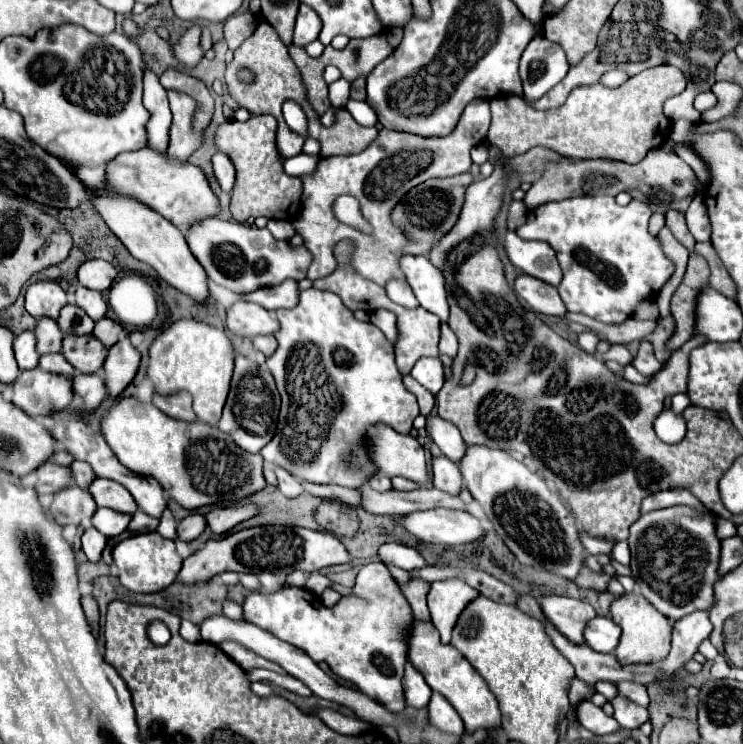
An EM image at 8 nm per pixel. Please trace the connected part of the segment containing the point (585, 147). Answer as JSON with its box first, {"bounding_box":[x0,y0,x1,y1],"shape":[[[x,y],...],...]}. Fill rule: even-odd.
{"bounding_box":[488,65,686,163],"shape":[[[660,65],[634,75],[619,87],[608,88],[600,83],[577,87],[568,95],[564,105],[548,111],[534,109],[516,95],[496,97],[490,101],[492,123],[488,143],[500,147],[504,157],[522,155],[528,149],[542,145],[574,159],[604,157],[624,163],[638,163],[650,149],[660,147],[668,139],[672,121],[664,115],[662,105],[666,99],[682,93],[684,87],[686,79],[680,69]],[[636,87],[640,87],[640,91],[636,91]]]}

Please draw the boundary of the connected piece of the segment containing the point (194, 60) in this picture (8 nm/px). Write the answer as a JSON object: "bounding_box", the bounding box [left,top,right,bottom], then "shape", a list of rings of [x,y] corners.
{"bounding_box":[172,25,204,69],"shape":[[[194,25],[190,27],[174,45],[172,45],[172,51],[176,55],[176,59],[186,65],[188,69],[196,67],[200,63],[200,59],[204,57],[204,51],[200,47],[200,27]]]}

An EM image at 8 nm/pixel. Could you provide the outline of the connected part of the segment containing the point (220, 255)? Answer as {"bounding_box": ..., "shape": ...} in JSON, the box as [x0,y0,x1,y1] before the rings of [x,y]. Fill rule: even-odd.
{"bounding_box":[186,217,312,295],"shape":[[[216,217],[190,225],[186,243],[208,277],[238,295],[256,291],[260,287],[280,285],[286,279],[300,281],[306,277],[308,263],[312,261],[304,247],[290,247],[286,241],[276,241],[268,229],[258,229],[236,221],[222,221]]]}

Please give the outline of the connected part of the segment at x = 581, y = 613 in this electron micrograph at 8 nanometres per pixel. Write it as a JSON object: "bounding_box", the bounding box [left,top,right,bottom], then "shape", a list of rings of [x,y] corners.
{"bounding_box":[540,595,596,643],"shape":[[[558,595],[544,597],[540,605],[542,605],[546,619],[554,623],[562,635],[568,635],[568,639],[574,639],[574,643],[584,643],[582,631],[588,619],[596,617],[592,605],[580,599],[558,597]]]}

